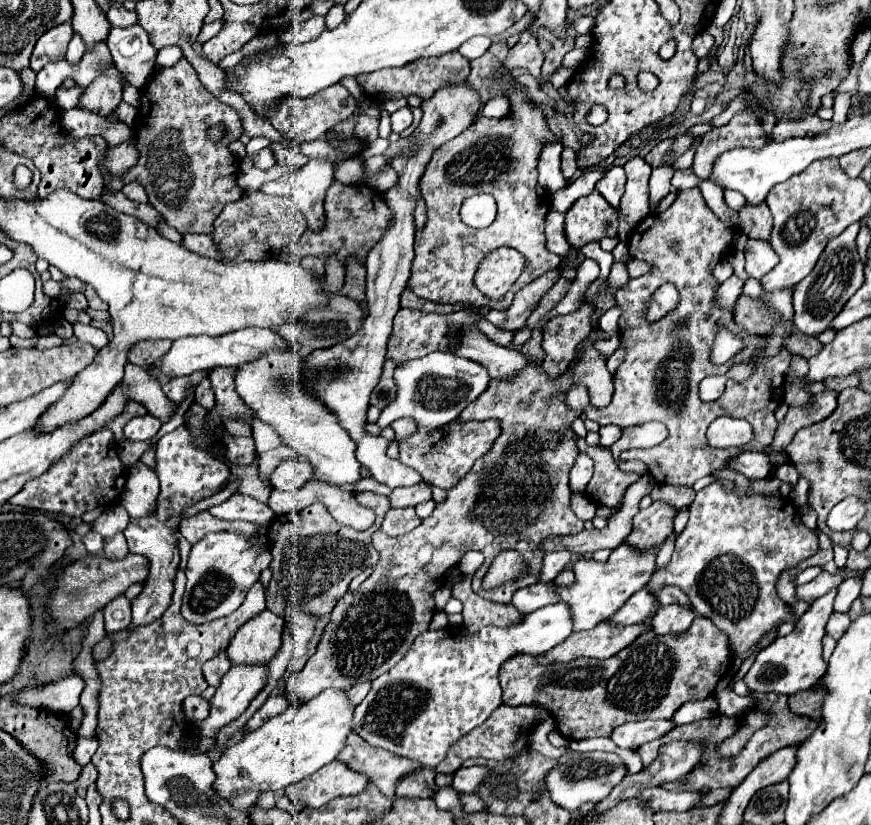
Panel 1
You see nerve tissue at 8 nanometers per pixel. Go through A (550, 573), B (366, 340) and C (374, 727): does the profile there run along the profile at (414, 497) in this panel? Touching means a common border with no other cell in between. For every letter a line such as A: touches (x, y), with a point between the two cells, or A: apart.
A: apart
B: touches (406, 486)
C: apart

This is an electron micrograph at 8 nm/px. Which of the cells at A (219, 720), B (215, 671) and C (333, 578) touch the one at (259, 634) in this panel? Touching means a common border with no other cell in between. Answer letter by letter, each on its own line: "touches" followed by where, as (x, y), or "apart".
A: touches (248, 664)
B: touches (227, 657)
C: touches (275, 613)

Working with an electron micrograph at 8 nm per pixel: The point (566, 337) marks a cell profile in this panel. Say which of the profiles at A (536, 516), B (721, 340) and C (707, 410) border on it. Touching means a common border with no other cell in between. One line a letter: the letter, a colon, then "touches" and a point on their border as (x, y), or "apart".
A: touches (557, 376)
B: apart
C: touches (591, 314)

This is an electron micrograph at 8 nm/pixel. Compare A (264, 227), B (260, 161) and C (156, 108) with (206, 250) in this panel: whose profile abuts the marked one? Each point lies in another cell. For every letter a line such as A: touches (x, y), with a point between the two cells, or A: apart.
A: touches (217, 247)
B: apart
C: touches (197, 233)

